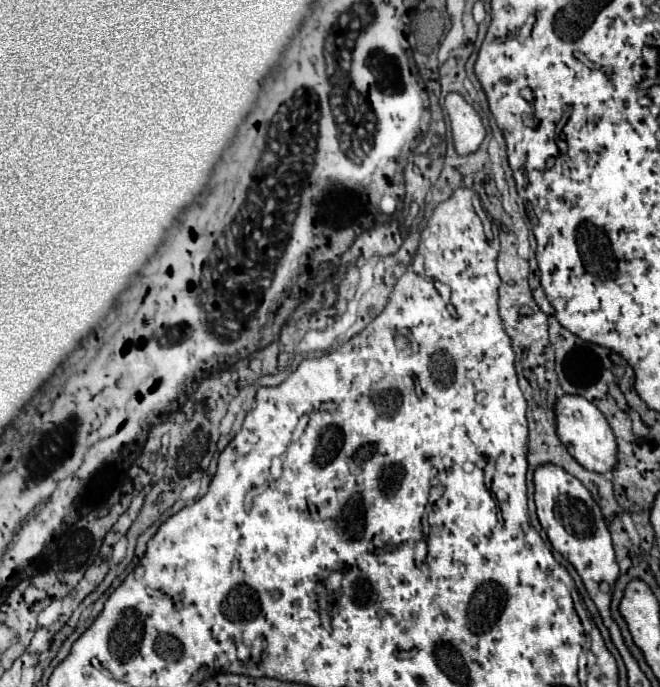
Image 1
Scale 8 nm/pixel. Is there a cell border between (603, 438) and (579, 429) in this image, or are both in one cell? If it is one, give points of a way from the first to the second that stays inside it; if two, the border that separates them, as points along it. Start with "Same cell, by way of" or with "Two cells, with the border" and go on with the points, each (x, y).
Same cell, by way of (591, 433)

